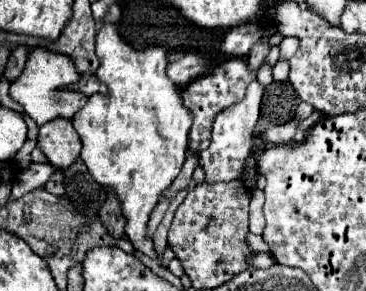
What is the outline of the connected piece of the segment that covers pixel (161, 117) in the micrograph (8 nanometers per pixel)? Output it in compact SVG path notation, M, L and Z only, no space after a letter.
M101 22L97 58L101 66L95 76L109 88L109 94L91 96L71 120L83 142L81 158L91 176L121 202L125 238L135 250L153 258L155 250L147 236L147 222L163 190L181 172L193 118L181 104L179 88L165 76L167 54L163 48L155 46L139 52L119 36L115 24Z

